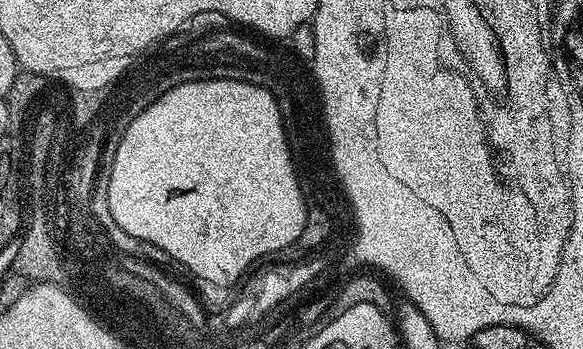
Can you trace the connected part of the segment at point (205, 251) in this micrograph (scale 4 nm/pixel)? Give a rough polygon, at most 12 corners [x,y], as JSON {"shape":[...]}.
{"shape":[[174,87],[127,126],[109,211],[209,285],[296,246],[278,99]]}

